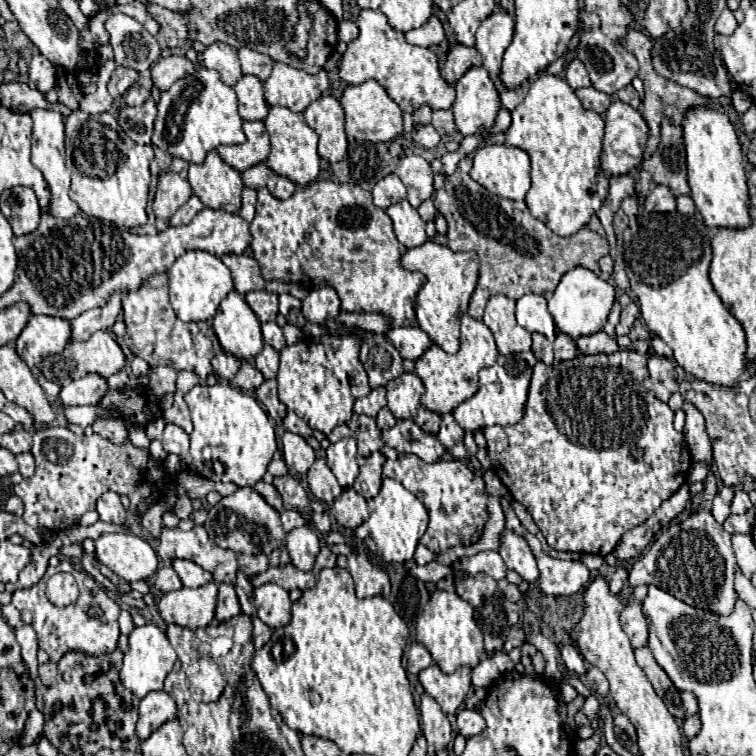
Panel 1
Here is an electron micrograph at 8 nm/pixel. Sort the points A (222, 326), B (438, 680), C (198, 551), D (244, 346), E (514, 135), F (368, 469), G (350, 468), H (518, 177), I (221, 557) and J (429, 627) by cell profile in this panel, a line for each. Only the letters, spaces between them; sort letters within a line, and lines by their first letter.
A D
B
C I
E
F
G
H
J

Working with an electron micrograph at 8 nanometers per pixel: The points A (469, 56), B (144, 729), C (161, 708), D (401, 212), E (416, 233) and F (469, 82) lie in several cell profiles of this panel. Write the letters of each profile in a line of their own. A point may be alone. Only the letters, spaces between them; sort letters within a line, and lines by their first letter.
A
B C
D E
F

